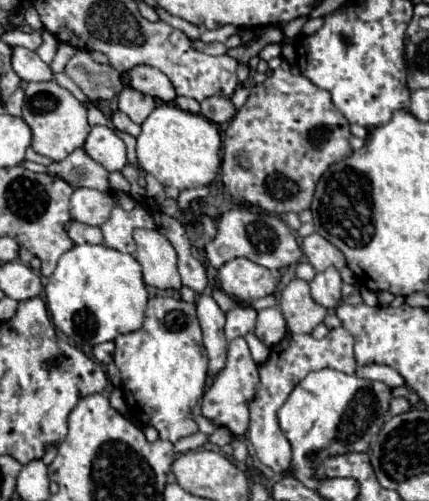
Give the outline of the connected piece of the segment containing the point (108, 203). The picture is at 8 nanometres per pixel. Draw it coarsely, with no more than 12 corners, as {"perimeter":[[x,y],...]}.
{"perimeter":[[74,189],[70,215],[86,225],[102,225],[114,197],[96,189]]}

